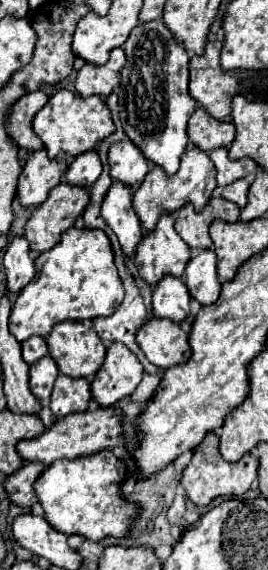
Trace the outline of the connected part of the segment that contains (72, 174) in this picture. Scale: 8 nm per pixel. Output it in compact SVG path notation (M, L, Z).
M90 150L90 152L76 156L76 160L70 164L70 168L66 172L66 182L72 186L82 186L82 188L90 190L92 184L98 180L100 172L102 172L100 158L94 150Z

